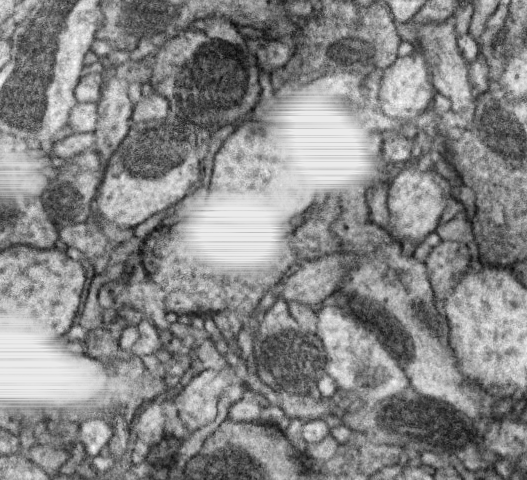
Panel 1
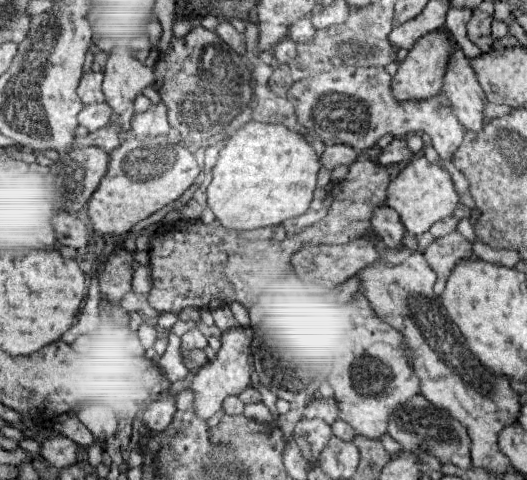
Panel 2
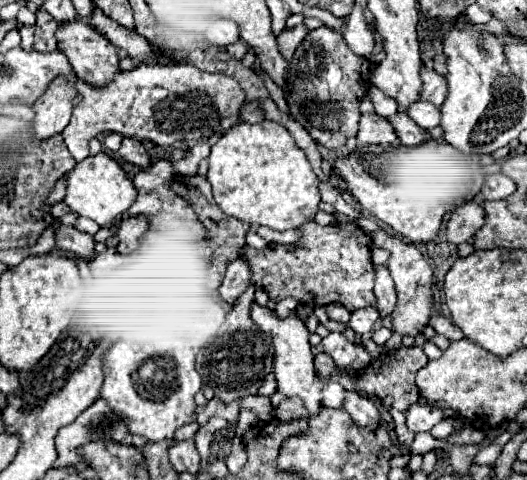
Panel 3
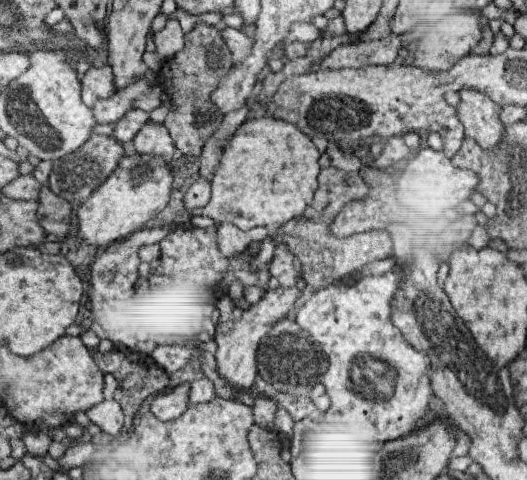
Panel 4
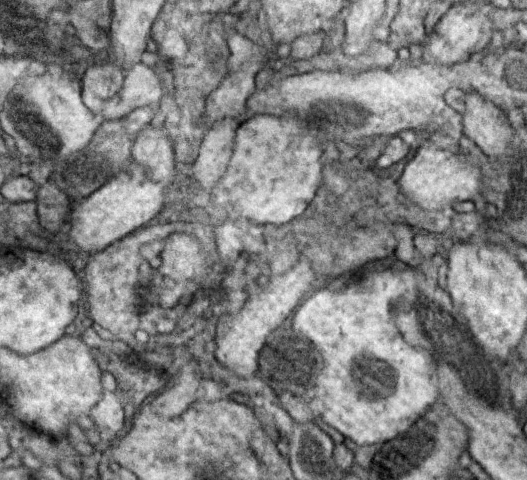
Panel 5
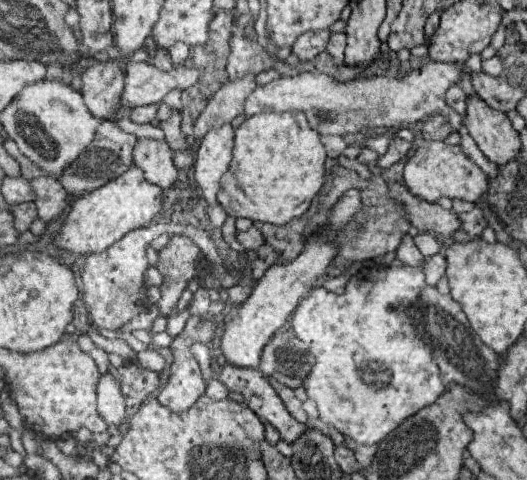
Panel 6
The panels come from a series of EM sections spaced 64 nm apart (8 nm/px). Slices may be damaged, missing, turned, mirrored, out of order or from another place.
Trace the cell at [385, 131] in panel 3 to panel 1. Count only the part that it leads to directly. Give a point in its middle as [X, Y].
[152, 107]

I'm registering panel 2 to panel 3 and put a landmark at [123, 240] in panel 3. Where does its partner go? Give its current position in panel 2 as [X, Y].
[403, 240]

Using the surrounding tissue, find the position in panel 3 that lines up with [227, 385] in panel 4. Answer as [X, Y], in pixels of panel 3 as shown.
[299, 385]

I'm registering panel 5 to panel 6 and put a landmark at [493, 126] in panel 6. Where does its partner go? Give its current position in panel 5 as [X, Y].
[493, 126]

